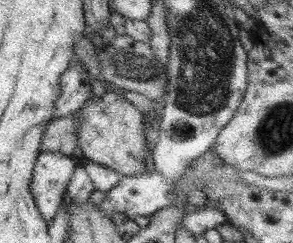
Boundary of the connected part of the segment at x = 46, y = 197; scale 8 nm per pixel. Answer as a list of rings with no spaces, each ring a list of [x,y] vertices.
[[[41,151],[32,176],[32,196],[48,224],[64,206],[68,183],[78,161],[62,151]]]

